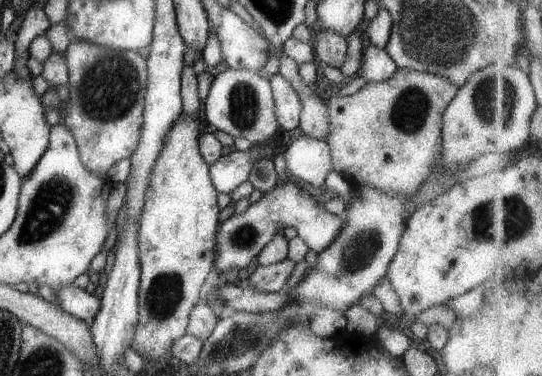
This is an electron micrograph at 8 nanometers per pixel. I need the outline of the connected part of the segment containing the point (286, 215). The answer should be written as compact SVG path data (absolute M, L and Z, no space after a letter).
M289 179L286 182L277 182L270 191L262 193L254 204L249 204L244 212L232 214L221 223L215 236L213 260L213 266L220 277L231 268L238 269L242 274L247 273L255 265L259 251L274 236L274 232L284 227L295 228L297 237L318 255L332 240L336 240L344 219L341 215L328 213L321 202L316 203L306 191L302 192Z

